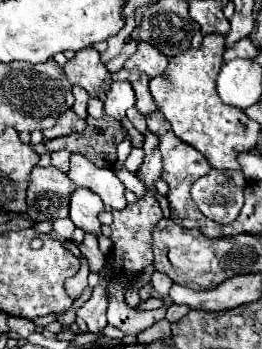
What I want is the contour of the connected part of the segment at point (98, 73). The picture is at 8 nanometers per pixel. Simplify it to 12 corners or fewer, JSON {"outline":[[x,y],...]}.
{"outline":[[94,48],[64,64],[70,84],[90,96],[108,90],[112,78]]}

